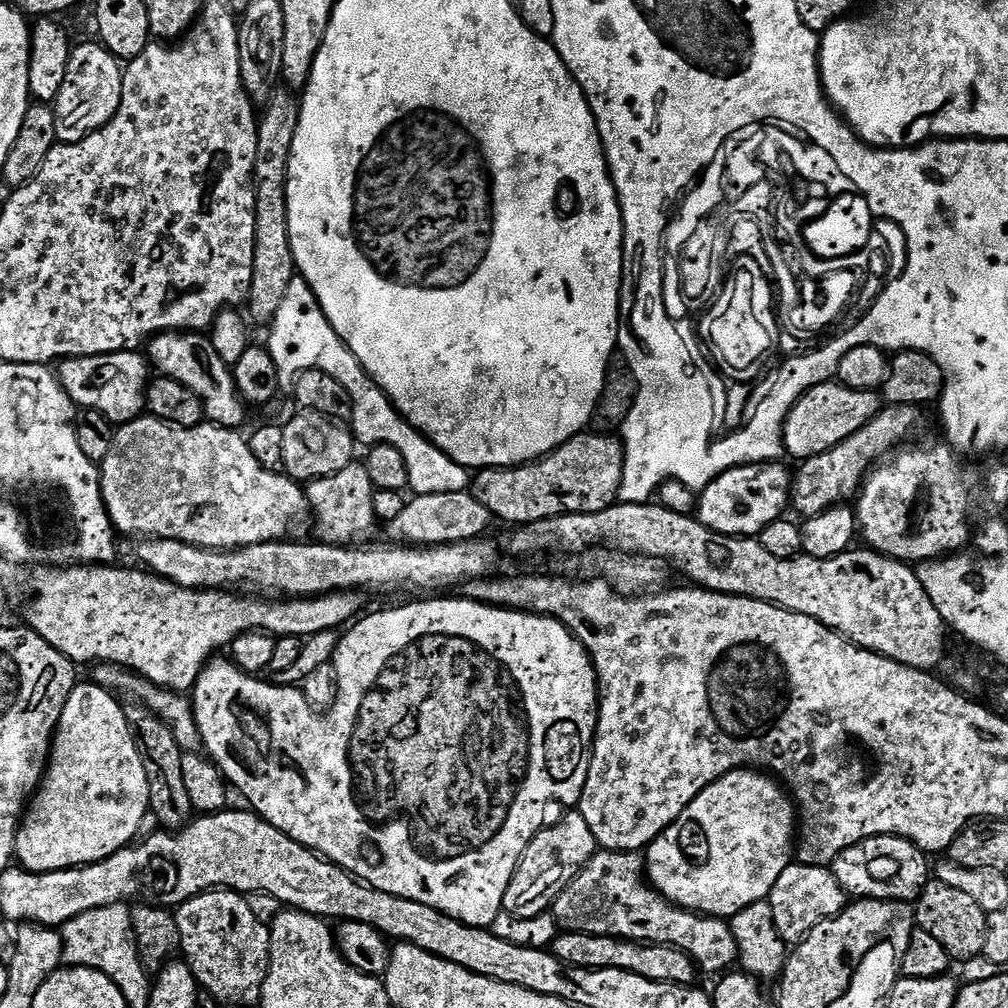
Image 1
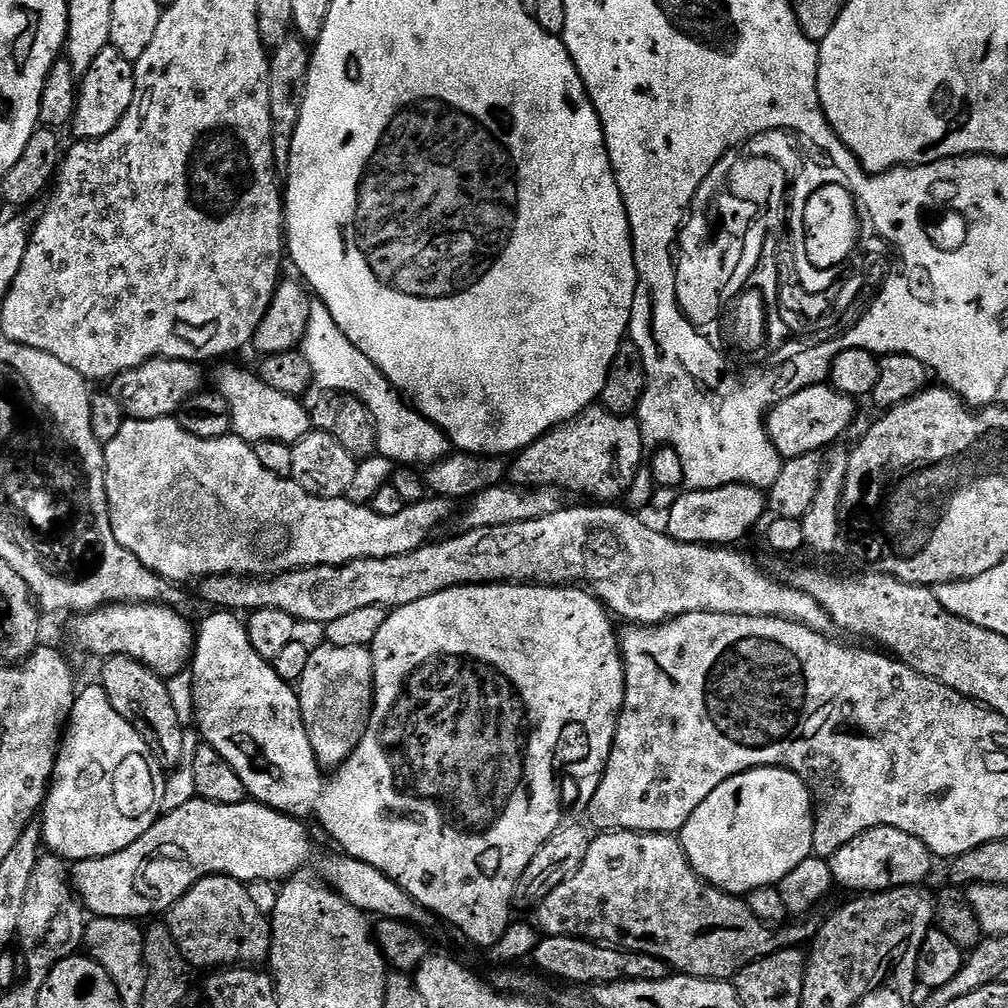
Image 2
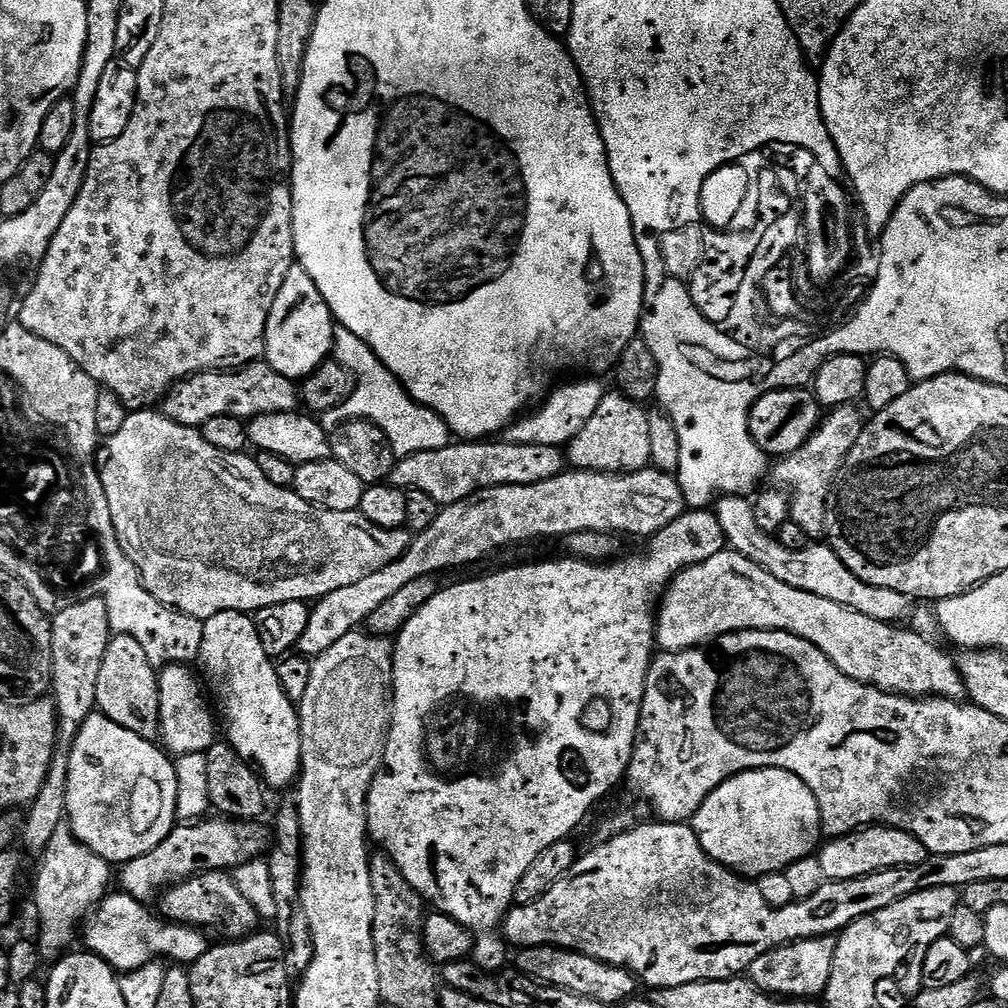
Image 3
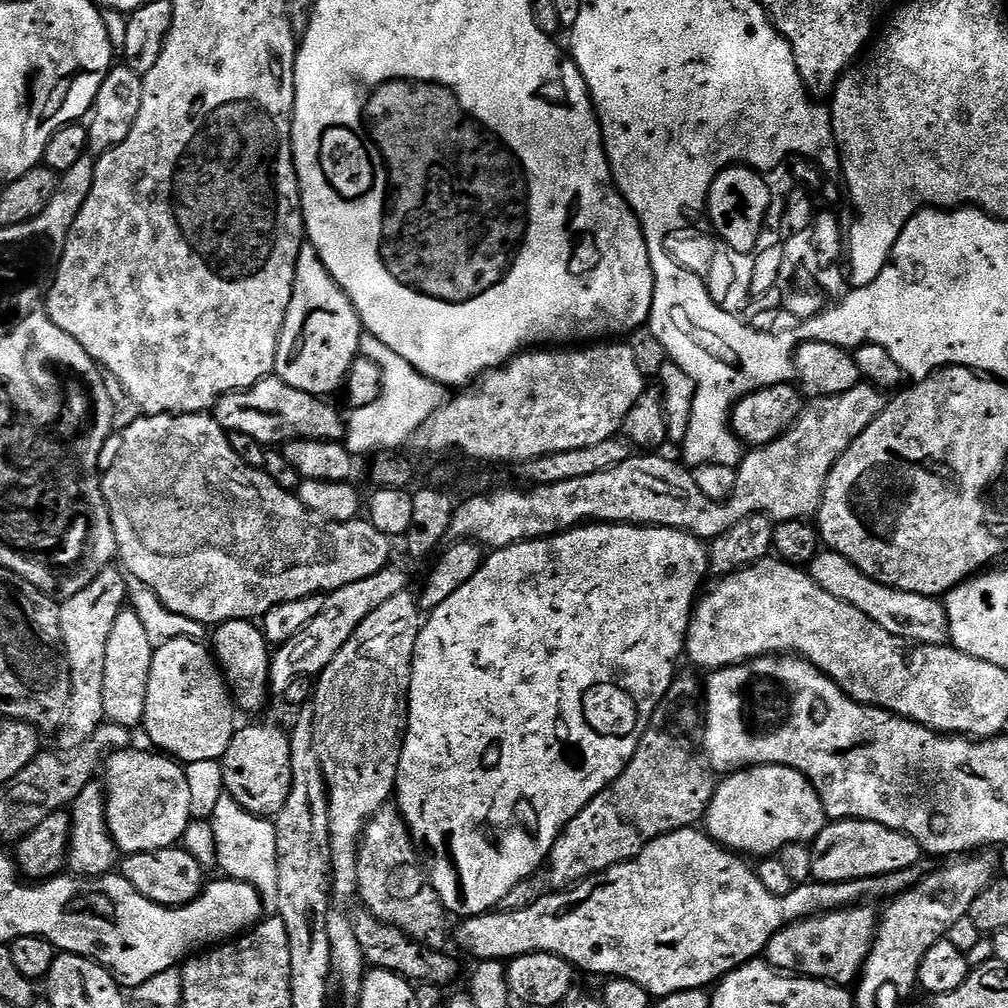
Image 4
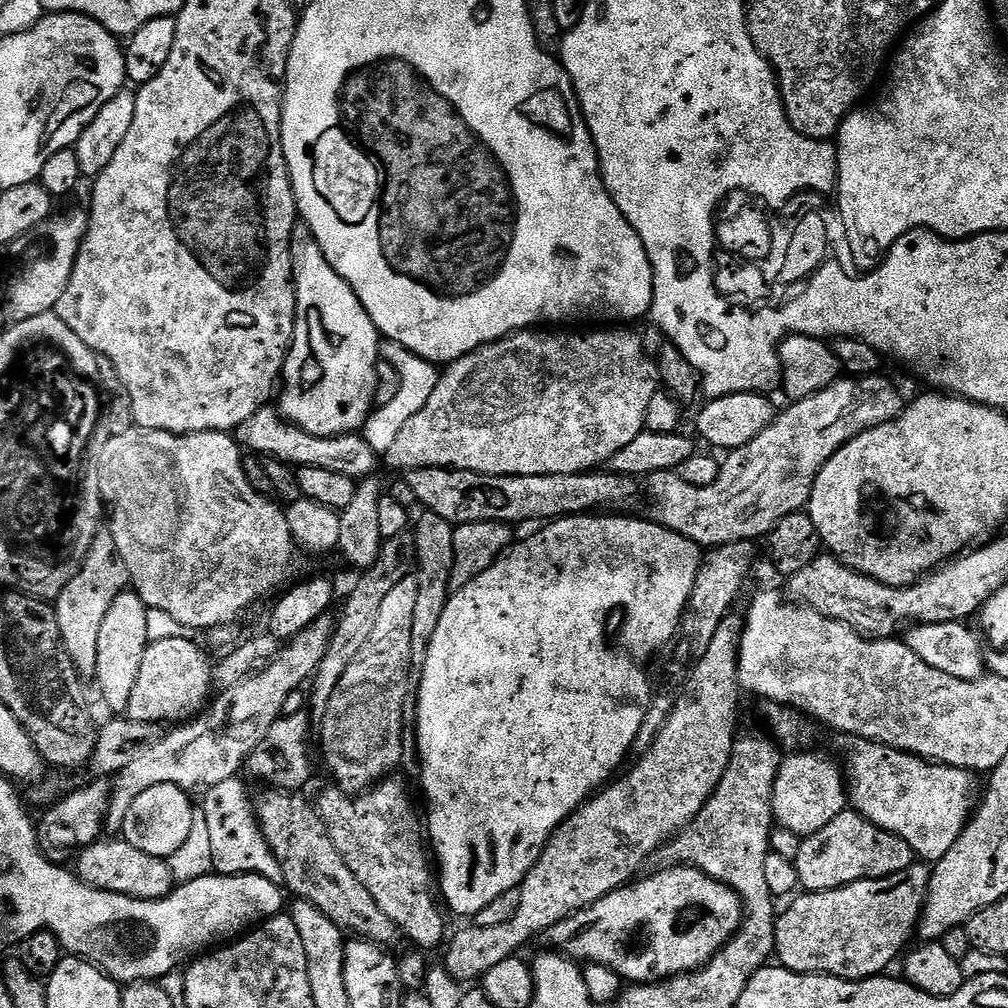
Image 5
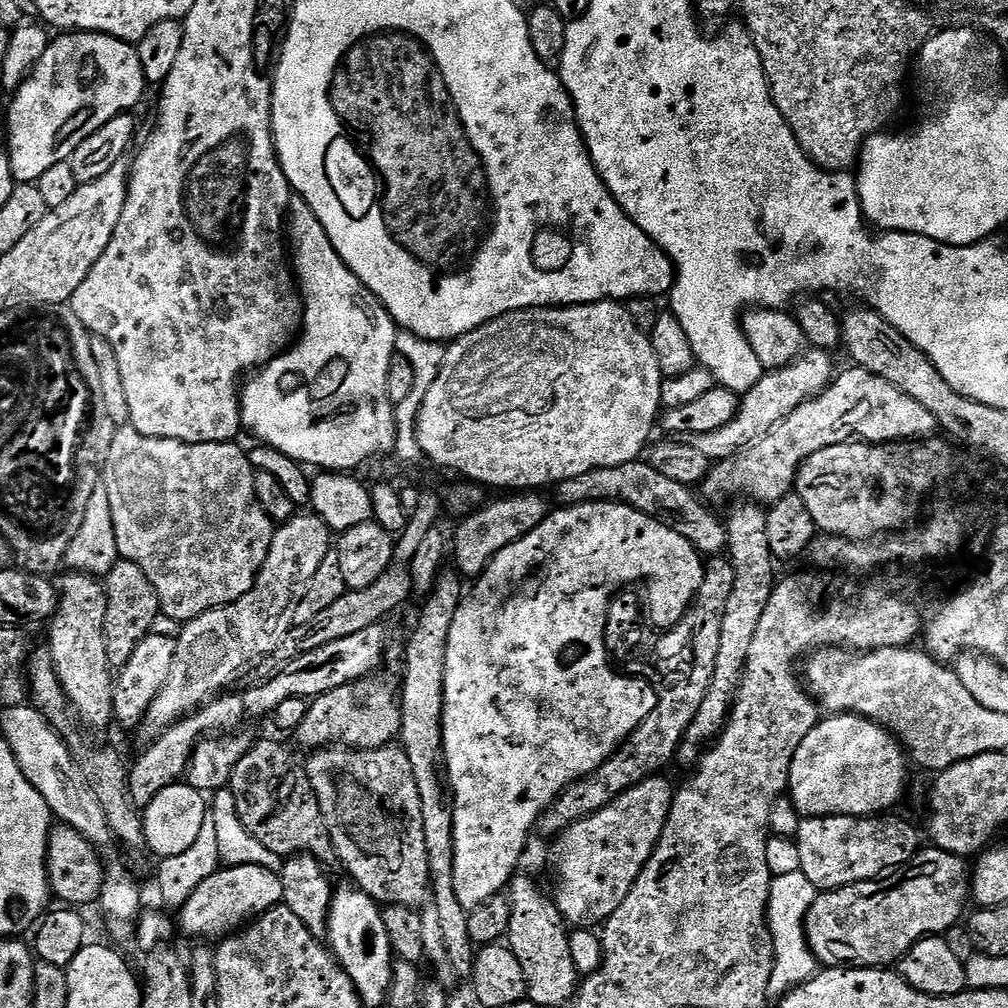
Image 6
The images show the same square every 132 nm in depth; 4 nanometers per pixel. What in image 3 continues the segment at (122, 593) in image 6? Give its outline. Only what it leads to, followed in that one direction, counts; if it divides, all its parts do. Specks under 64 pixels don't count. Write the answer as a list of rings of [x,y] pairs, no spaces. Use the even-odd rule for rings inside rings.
[[[116,634],[109,640],[102,670],[98,670],[96,707],[118,726],[153,742],[160,740],[160,677],[138,638]]]

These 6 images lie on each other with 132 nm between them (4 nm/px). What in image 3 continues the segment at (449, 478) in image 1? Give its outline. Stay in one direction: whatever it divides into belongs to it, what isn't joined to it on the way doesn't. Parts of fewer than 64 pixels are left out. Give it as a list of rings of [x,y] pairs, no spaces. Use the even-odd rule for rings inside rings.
[[[337,327],[332,343],[332,356],[352,374],[354,387],[347,402],[341,404],[338,412],[351,420],[368,420],[378,425],[389,439],[390,446],[397,457],[413,456],[422,450],[442,450],[453,443],[452,431],[446,422],[434,410],[422,406],[406,389],[388,367],[358,338],[358,334],[350,334],[350,330]]]

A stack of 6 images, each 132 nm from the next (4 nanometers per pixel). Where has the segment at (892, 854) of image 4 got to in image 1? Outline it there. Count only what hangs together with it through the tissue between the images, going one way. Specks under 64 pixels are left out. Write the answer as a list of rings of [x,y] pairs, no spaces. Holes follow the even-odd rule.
[[[875,836],[838,854],[830,870],[849,897],[915,902],[930,883],[928,860],[929,857],[915,844],[903,840],[901,836]]]

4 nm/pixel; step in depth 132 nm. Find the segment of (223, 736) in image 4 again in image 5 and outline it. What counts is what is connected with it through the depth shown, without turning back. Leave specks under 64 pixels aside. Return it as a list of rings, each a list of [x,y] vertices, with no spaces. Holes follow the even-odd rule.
[[[184,636],[153,639],[142,658],[142,670],[128,703],[128,712],[134,720],[180,722],[185,719],[184,712],[199,713],[209,703],[211,688],[214,688],[213,661],[208,661],[207,654],[194,641]]]

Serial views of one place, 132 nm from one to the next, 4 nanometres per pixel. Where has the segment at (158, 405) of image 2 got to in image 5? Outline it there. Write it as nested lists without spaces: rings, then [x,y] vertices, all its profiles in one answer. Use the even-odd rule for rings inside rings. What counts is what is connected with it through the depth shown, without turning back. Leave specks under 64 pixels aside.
[[[272,406],[258,409],[250,419],[242,422],[238,436],[249,453],[273,456],[288,466],[296,464],[295,466],[310,468],[330,468],[343,476],[353,478],[371,476],[377,471],[378,453],[364,441],[363,435],[316,435],[312,431],[305,431],[299,424],[289,422]]]

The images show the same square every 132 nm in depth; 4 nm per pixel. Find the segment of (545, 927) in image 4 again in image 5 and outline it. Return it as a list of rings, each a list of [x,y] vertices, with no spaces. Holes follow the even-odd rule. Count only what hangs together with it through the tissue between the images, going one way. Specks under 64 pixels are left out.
[[[664,866],[661,872],[656,872],[653,876],[648,876],[645,880],[637,879],[635,882],[629,882],[624,887],[614,890],[610,894],[603,896],[598,902],[594,902],[589,908],[584,908],[580,912],[575,912],[573,916],[567,916],[566,919],[553,925],[546,932],[547,938],[553,940],[556,944],[564,944],[564,949],[569,957],[575,958],[580,962],[597,962],[606,964],[613,968],[618,975],[628,982],[655,982],[657,980],[667,980],[669,976],[680,976],[684,972],[694,972],[698,968],[703,968],[725,944],[731,940],[732,936],[742,923],[742,901],[735,889],[723,884],[720,880],[708,875],[702,868],[695,866]]]

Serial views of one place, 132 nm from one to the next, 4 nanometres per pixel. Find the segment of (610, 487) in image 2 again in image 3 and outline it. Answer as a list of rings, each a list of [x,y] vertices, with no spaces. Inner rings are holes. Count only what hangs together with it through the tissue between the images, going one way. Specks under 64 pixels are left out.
[[[623,394],[605,395],[594,418],[578,430],[578,434],[566,445],[566,460],[573,469],[581,472],[637,472],[649,467],[650,422],[645,405]]]

